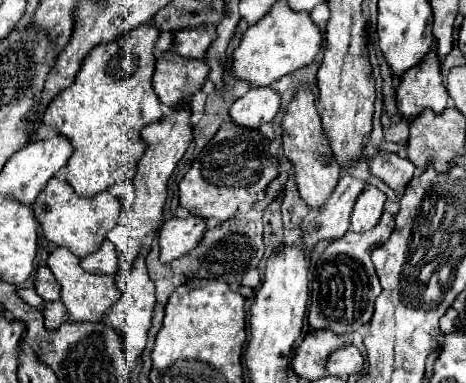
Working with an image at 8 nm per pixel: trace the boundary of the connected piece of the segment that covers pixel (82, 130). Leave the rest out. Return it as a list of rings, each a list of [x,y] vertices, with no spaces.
[[[144,24],[144,26],[136,26],[124,36],[118,36],[112,44],[104,42],[94,46],[82,60],[82,66],[74,82],[48,104],[42,116],[42,122],[46,126],[54,126],[56,132],[64,134],[74,146],[74,152],[66,166],[68,168],[66,180],[80,196],[94,196],[98,192],[104,192],[116,180],[124,178],[126,174],[134,174],[138,160],[144,156],[146,150],[146,142],[142,140],[142,128],[158,122],[164,116],[162,104],[152,88],[152,76],[156,66],[154,46],[158,42],[158,36],[160,32],[154,26]]]

